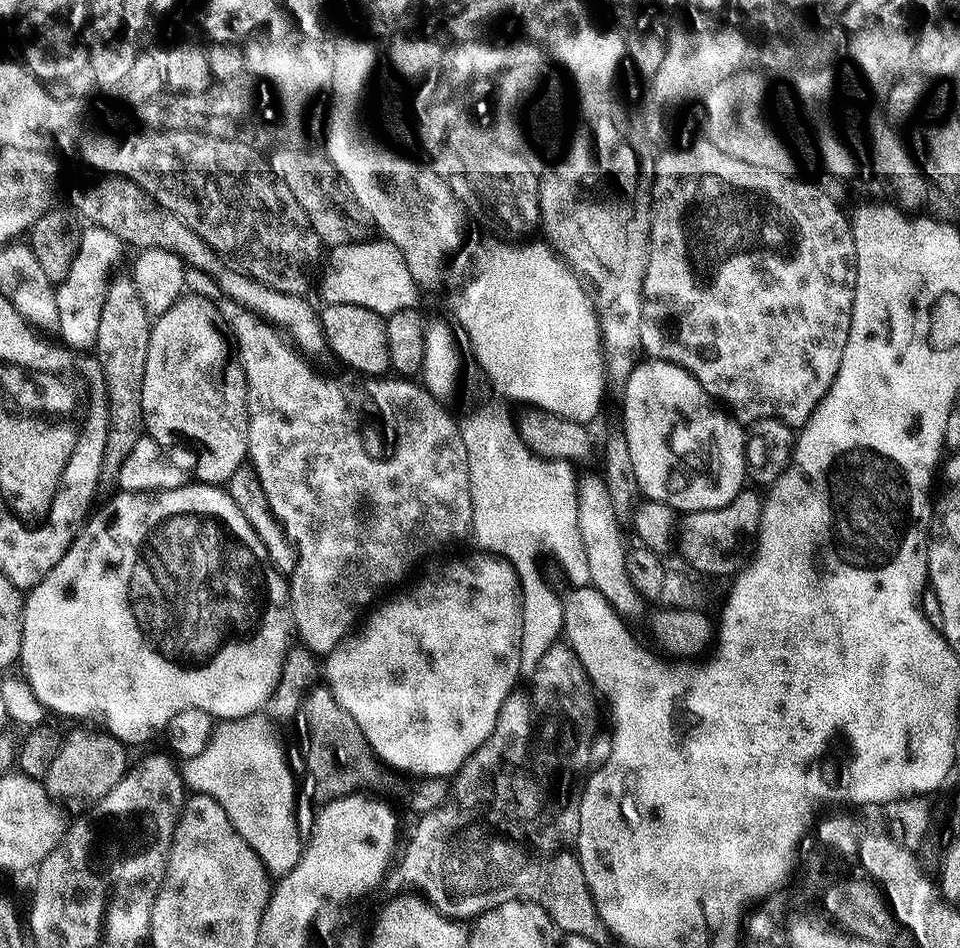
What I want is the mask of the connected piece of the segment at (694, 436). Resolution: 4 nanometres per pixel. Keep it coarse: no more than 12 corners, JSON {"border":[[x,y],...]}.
{"border":[[682,366],[623,381],[636,487],[677,513],[746,484],[745,429]]}

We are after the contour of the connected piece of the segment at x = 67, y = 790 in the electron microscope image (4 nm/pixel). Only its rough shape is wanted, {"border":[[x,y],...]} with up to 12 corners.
{"border":[[80,726],[43,778],[49,796],[103,801],[128,773],[129,749]]}

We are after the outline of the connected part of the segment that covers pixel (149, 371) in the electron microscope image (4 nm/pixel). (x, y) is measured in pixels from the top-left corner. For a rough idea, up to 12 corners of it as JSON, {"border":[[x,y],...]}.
{"border":[[185,294],[155,317],[144,431],[189,440],[195,478],[227,485],[248,454],[248,387]]}

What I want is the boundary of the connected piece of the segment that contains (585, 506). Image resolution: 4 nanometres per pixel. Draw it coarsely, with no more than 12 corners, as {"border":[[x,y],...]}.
{"border":[[579,481],[591,587],[618,617],[640,616],[622,521],[608,487]]}

